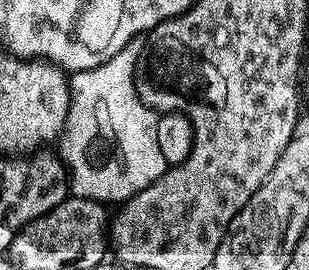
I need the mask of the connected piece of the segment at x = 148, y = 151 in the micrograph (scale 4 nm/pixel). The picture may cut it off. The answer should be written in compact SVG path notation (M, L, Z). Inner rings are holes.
M141 41L129 42L120 48L120 52L116 52L116 56L112 56L112 60L91 70L75 70L69 75L70 107L66 127L60 135L60 154L68 171L69 193L75 198L91 198L103 204L121 204L151 186L168 169L164 156L160 156L160 144L156 140L158 114L155 107L146 105L138 94L136 75L142 47Z

